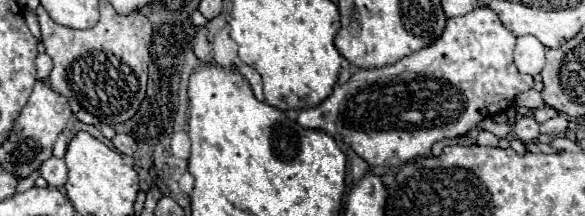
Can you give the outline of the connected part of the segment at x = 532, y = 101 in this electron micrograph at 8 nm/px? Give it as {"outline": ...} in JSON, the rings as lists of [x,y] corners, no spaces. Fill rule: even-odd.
{"outline":[[[530,89],[530,91],[522,93],[522,95],[516,99],[516,105],[518,105],[518,107],[528,107],[530,111],[534,111],[534,109],[538,109],[538,107],[544,105],[544,99],[542,99],[542,95],[540,95],[536,89]]]}

